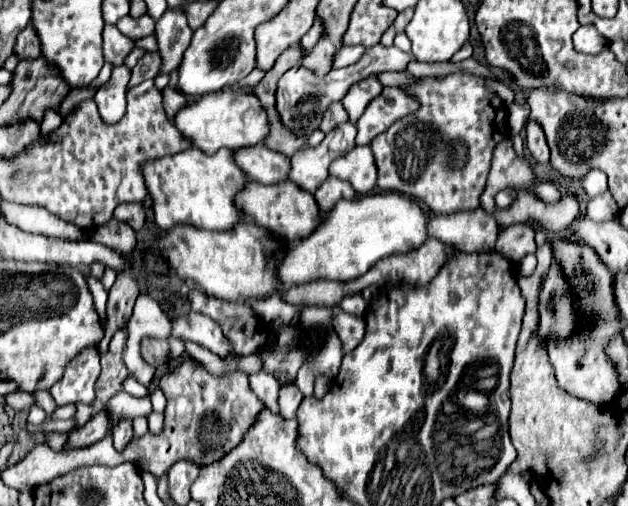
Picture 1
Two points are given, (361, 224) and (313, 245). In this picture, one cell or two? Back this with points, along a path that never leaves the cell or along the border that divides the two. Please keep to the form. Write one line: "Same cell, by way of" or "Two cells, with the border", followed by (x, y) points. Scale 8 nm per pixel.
Same cell, by way of (319, 239)

